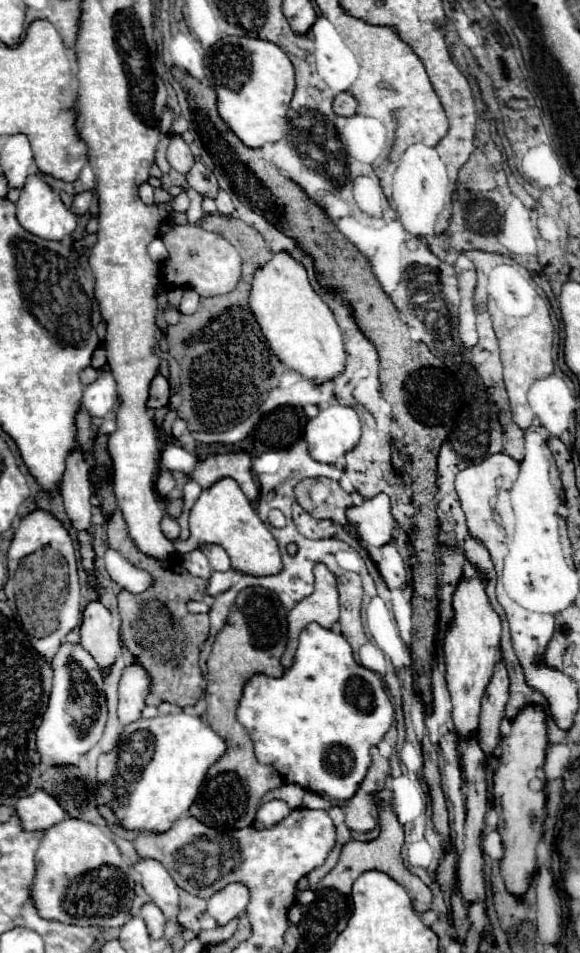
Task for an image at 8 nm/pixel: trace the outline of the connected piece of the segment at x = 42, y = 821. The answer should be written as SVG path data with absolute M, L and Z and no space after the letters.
M38 788L32 796L18 800L18 804L14 808L26 830L42 830L44 832L44 830L52 828L54 824L68 818L68 812L60 806L60 802L42 788Z

